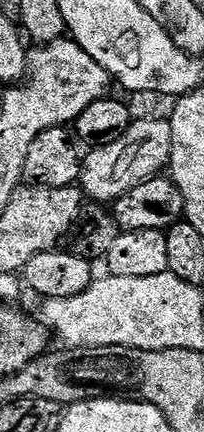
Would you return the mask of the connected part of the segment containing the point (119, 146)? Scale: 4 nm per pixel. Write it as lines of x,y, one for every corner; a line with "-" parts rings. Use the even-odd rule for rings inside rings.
134,120
129,130
115,143
107,143
90,148
81,162
80,188
86,198
97,203
112,203
117,198
127,195
139,183
158,176
168,166
171,155
171,127
168,120

